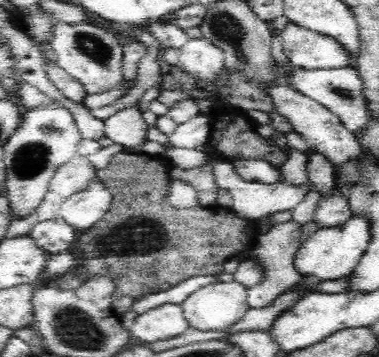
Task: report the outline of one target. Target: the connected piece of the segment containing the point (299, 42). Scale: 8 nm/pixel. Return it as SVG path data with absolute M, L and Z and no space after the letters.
M290 23L281 36L281 46L290 66L302 72L334 70L348 65L348 58L340 50L340 45Z

